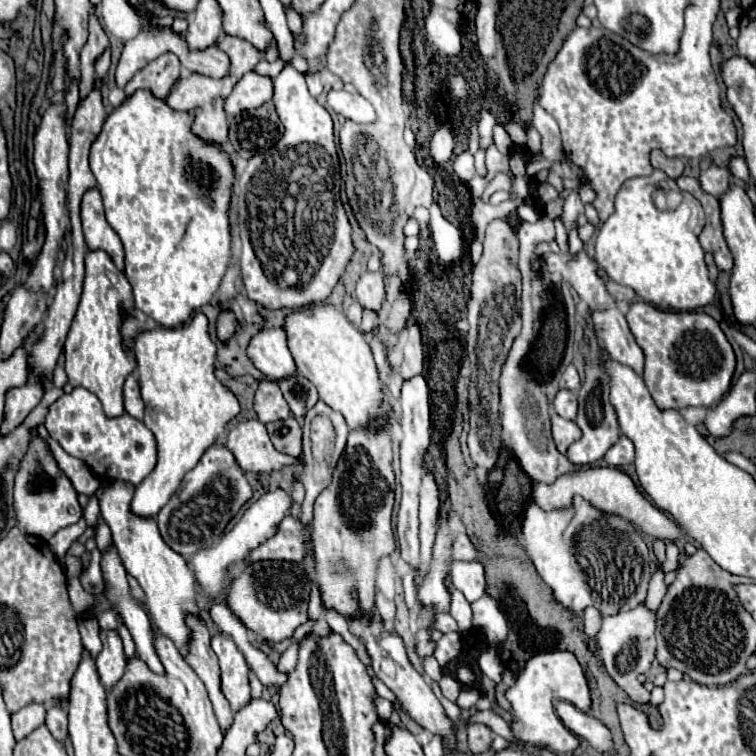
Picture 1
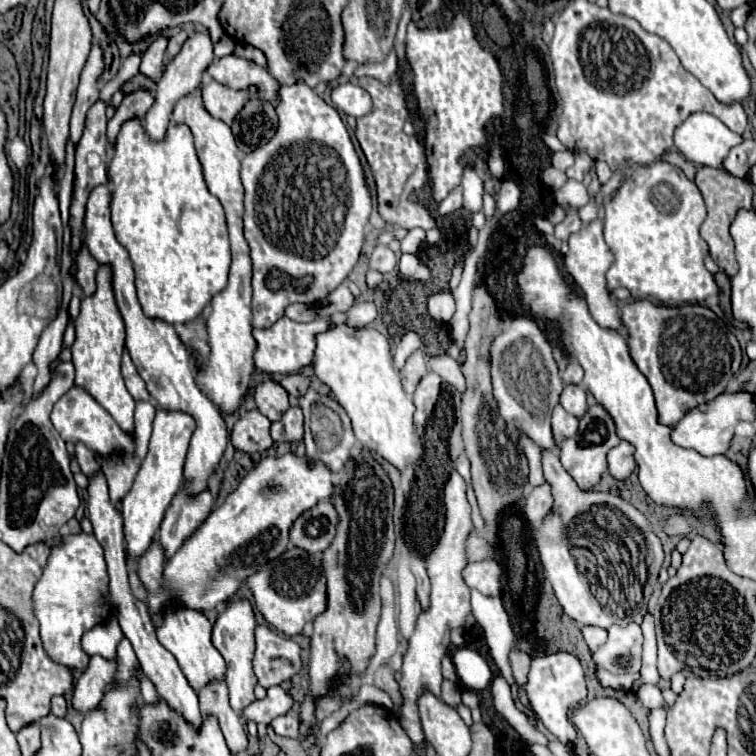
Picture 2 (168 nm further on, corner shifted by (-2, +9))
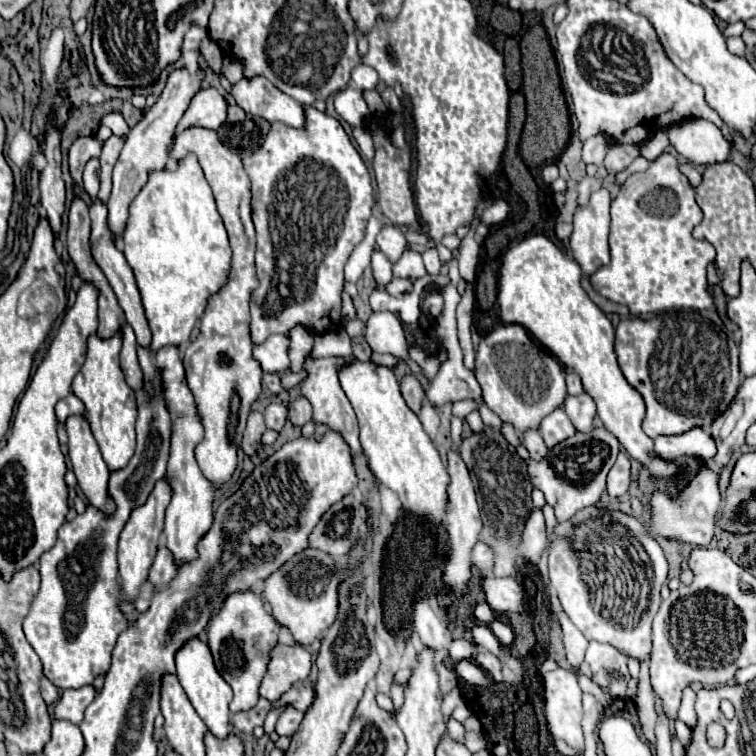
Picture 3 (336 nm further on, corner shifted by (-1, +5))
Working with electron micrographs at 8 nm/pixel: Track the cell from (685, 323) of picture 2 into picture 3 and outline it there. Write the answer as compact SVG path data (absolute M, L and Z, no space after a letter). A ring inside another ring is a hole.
M692 310L664 312L646 320L638 316L620 320L616 326L616 354L622 374L646 402L646 418L642 422L642 428L650 438L656 438L660 434L682 434L692 426L710 426L712 420L726 410L728 402L732 402L742 382L736 344L730 344L728 336L722 330L716 330L708 318L702 318Z

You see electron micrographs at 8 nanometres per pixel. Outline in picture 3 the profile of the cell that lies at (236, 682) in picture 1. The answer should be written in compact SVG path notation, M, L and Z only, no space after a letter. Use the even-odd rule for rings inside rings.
M254 592L230 594L216 616L208 624L208 646L214 656L214 664L222 678L232 686L234 698L230 702L230 712L250 710L258 702L258 686L268 664L268 650L272 642L278 640L280 626L274 622L272 614L264 610L264 602Z

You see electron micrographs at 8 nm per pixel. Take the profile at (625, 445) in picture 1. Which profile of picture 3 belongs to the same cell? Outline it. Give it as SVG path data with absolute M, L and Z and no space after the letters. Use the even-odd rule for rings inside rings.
M624 452L618 454L616 464L608 472L606 484L608 484L610 496L622 496L628 492L628 486L630 486L630 458L628 458L628 454L624 454Z

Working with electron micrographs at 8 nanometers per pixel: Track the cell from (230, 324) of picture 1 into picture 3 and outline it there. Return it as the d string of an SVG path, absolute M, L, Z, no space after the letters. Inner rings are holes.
M186 128L174 138L172 156L176 160L184 158L188 152L198 156L198 162L204 170L204 176L212 188L218 212L228 230L230 246L234 252L232 268L228 274L228 284L210 298L206 312L200 320L200 334L184 352L184 368L188 386L196 398L198 412L204 422L204 440L196 446L196 460L204 476L214 482L226 482L238 462L238 448L242 442L242 432L252 402L260 394L262 368L260 362L252 356L252 338L250 338L250 314L248 302L258 286L256 268L254 268L254 226L250 218L250 182L244 170L241 157L222 144L216 130L208 128Z

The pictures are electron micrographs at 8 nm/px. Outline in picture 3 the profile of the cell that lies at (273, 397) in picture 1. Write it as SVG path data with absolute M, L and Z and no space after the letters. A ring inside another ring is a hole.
M272 402L268 404L268 408L264 410L264 418L266 418L266 426L272 430L282 430L286 424L286 406L282 402Z

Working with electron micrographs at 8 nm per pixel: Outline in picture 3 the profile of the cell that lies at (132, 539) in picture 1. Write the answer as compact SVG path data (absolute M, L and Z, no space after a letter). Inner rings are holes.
M198 636L184 642L184 646L180 646L180 650L176 652L176 674L178 674L178 680L180 680L188 700L192 702L192 706L196 708L198 716L204 720L208 730L218 738L228 736L234 730L232 722L230 722L230 710L228 710L228 704L232 700L232 688L218 674L208 644L202 642Z

